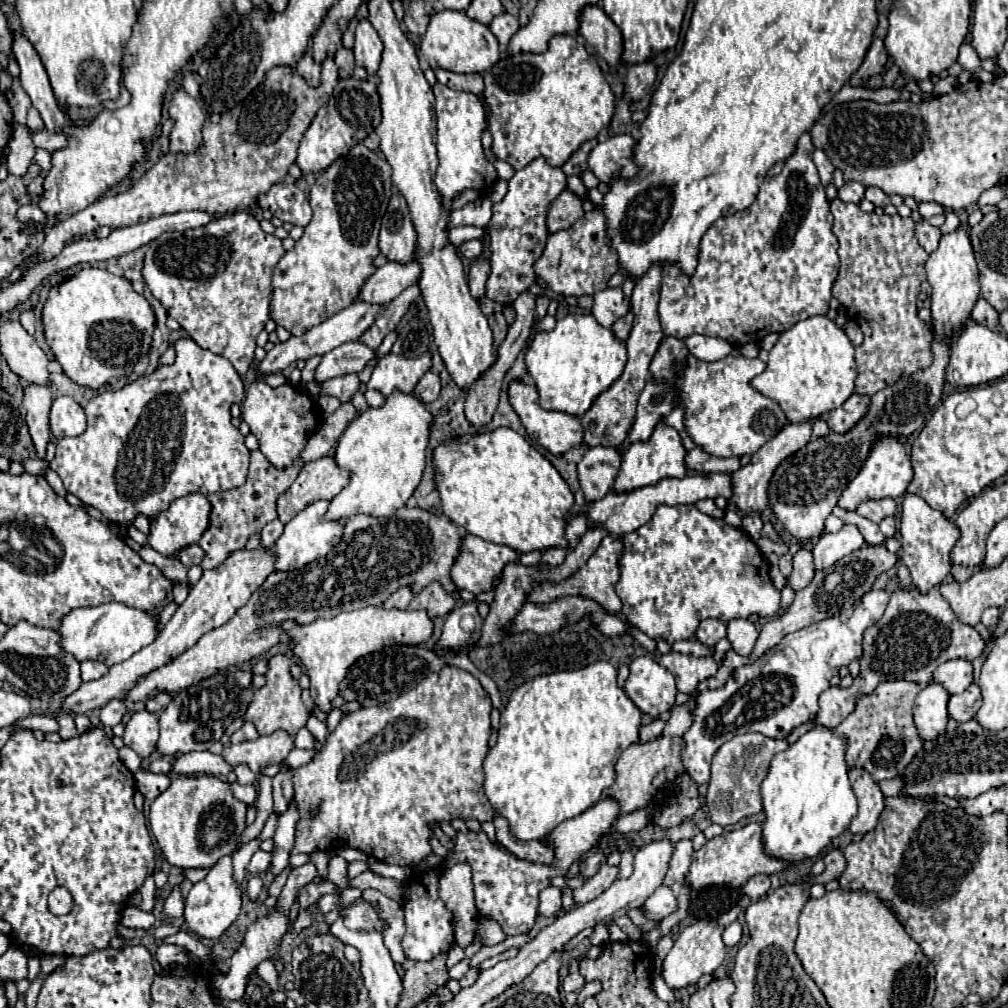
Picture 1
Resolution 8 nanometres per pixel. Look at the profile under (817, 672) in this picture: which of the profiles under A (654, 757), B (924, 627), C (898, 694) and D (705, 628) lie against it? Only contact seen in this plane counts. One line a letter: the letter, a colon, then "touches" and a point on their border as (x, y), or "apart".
A: touches (682, 739)
B: touches (873, 624)
C: apart
D: apart

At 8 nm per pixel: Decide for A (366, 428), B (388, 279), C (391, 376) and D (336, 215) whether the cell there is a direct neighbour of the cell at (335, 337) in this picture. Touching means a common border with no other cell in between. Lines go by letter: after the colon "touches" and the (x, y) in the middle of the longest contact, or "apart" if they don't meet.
A: apart
B: touches (370, 303)
C: apart
D: touches (323, 320)

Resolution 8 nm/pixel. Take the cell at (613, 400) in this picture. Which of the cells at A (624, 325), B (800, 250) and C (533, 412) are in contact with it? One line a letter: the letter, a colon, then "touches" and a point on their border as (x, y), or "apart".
A: touches (631, 326)
B: touches (658, 302)
C: touches (582, 430)

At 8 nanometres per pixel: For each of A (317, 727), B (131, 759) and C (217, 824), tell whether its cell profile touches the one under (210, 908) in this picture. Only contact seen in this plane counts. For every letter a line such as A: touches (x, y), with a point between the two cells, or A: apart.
A: apart
B: apart
C: touches (220, 859)

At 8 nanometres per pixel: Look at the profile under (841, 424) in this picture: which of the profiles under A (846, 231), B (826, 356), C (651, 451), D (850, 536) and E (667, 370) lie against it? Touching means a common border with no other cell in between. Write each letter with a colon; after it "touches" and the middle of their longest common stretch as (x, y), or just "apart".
A: touches (862, 393)
B: touches (840, 405)
C: apart
D: apart
E: apart

